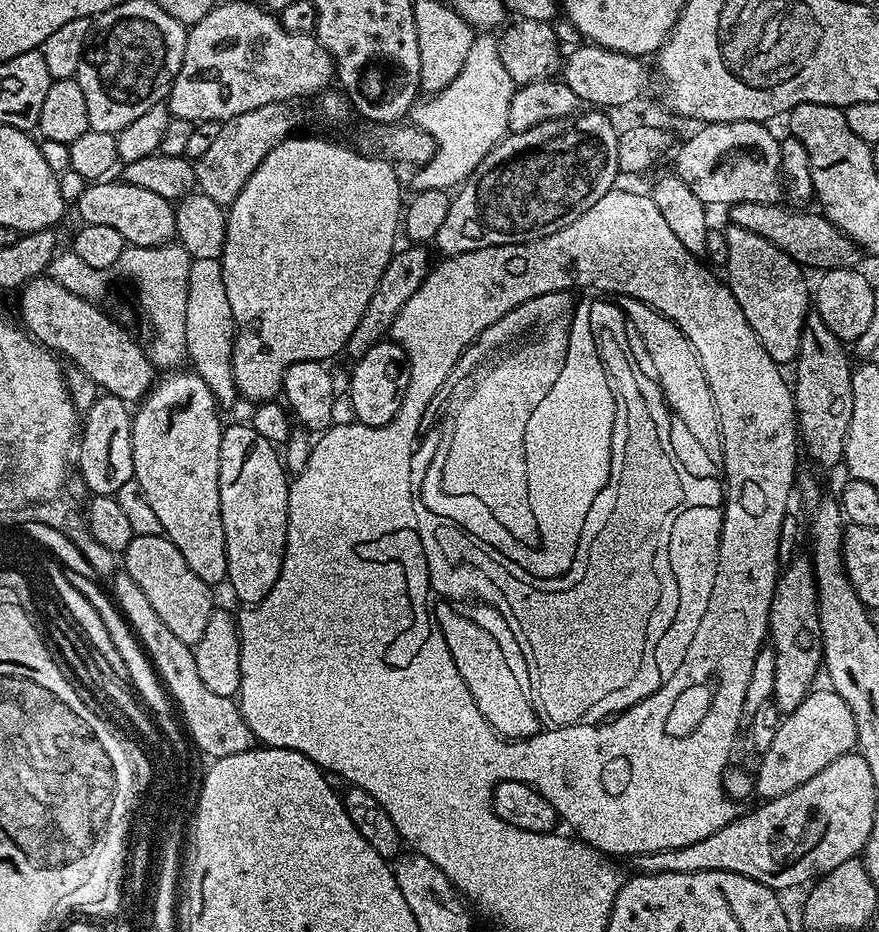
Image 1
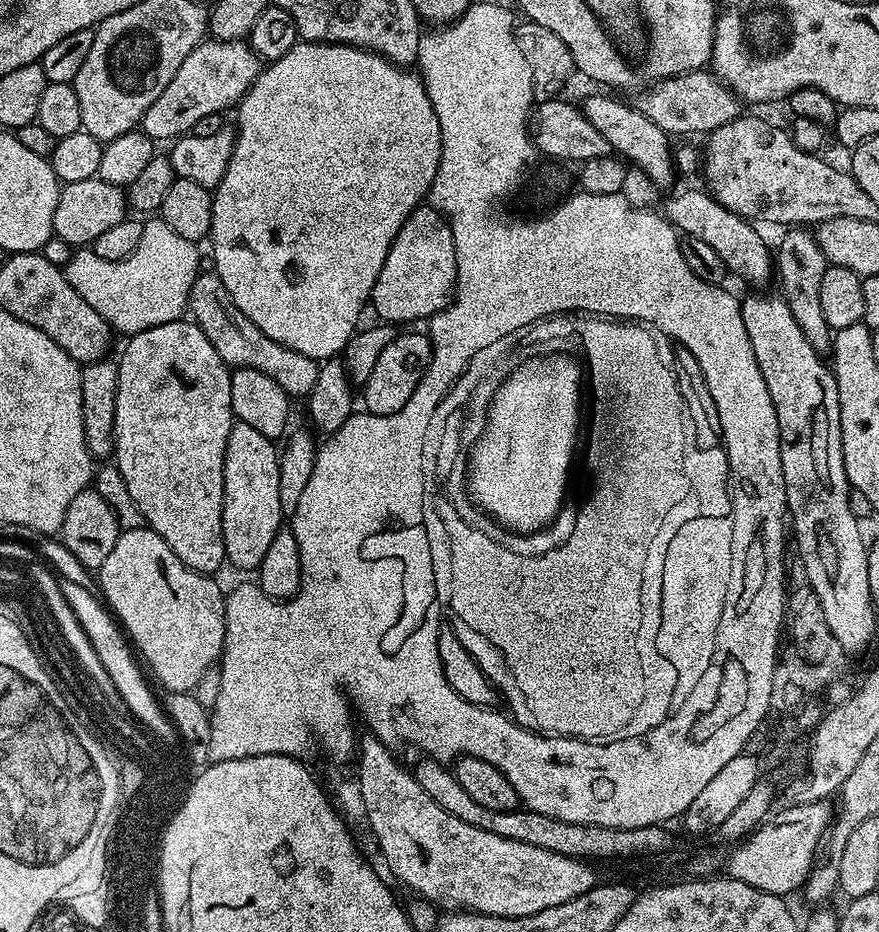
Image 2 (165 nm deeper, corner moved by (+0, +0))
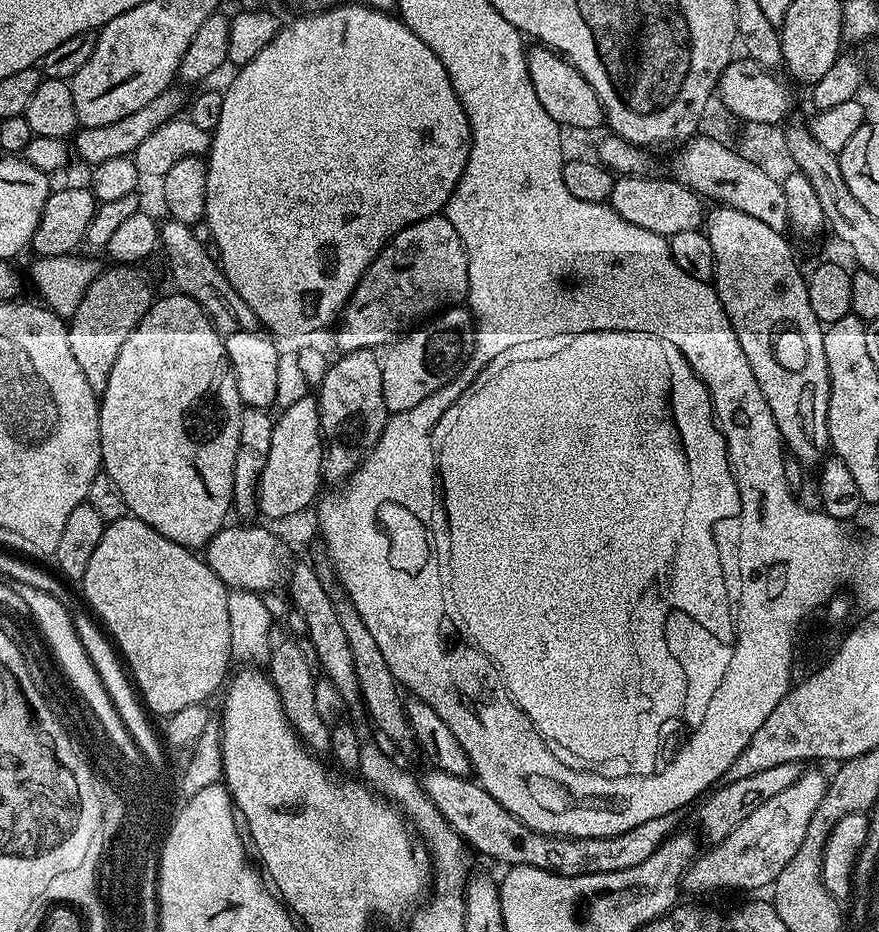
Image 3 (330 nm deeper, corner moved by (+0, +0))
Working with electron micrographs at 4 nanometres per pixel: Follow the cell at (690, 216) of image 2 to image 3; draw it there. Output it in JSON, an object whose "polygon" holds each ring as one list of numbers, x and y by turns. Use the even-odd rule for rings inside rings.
{"polygon":[[651,175,621,176,613,183,610,203,619,216,642,230,650,230,665,238,679,234,681,230,700,228,706,220,706,204,685,184,679,184,675,178,651,180]]}

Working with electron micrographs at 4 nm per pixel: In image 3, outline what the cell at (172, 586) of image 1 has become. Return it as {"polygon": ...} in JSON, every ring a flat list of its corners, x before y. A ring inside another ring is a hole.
{"polygon":[[129,514,120,520,111,521,105,527,102,542,98,542,98,546,94,549,94,555,90,557,90,566,86,566,82,587,84,587,84,596,88,599,89,605,87,604,87,607,98,617,99,623,106,629,121,657,126,661,127,671,130,673,131,679,138,689,138,695,149,713,155,714,157,712,161,718,170,717,178,710,183,710,185,706,211,701,211,696,216,691,219,693,225,687,226,677,229,675,228,663,231,662,232,656,234,657,232,639,230,638,229,589,218,578,218,574,214,574,214,570,210,570,207,560,197,555,193,549,184,548,178,542,170,542,170,538,158,534,158,530,146,526,146,522]]}

